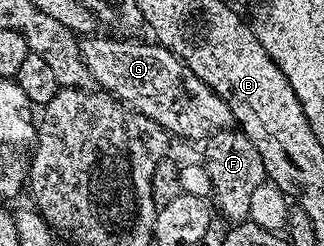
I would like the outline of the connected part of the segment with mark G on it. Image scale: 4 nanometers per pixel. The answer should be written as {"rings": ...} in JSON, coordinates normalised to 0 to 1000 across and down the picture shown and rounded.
{"rings":[[[262,146],[247,159],[250,244],[262,260],[272,313],[287,317],[302,354],[346,382],[367,415],[383,415],[404,447],[478,488],[525,549],[559,561],[648,561],[664,537],[710,524],[722,508],[719,459],[676,386],[602,293],[565,264],[556,236],[512,187],[488,187],[469,167],[389,163],[370,146]]]}

